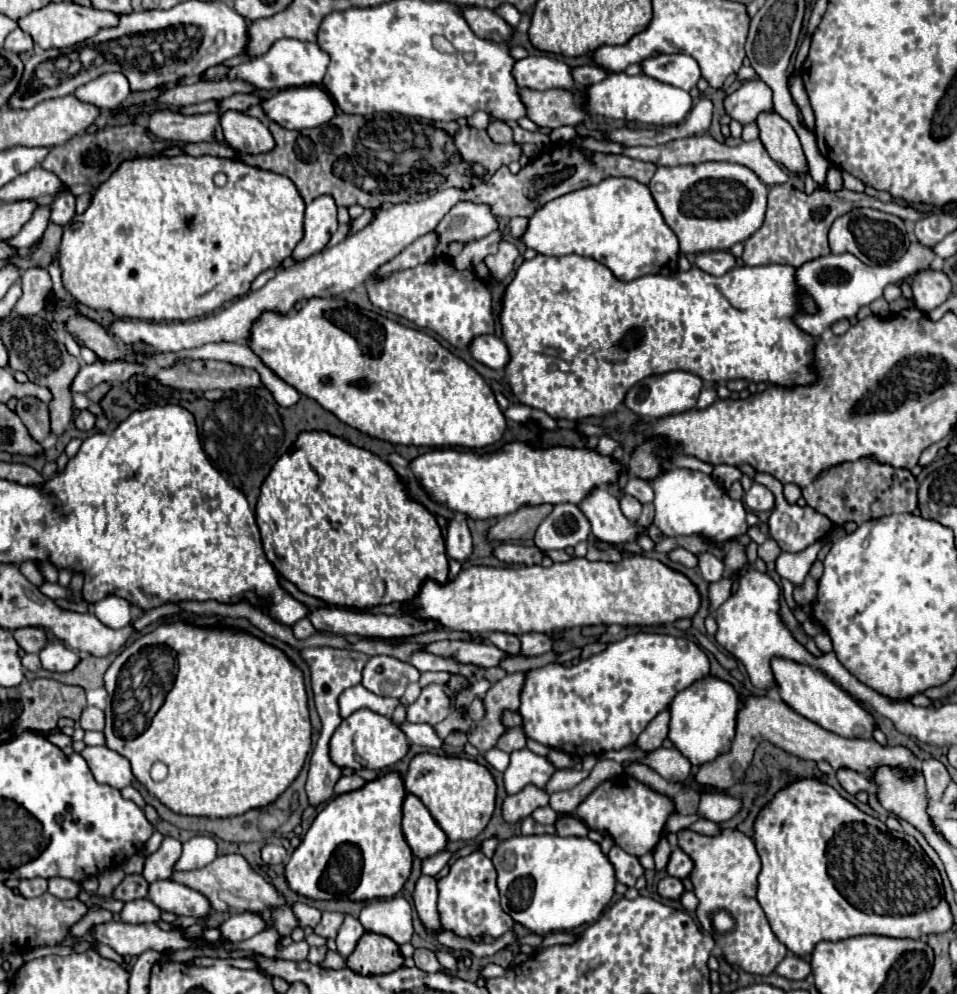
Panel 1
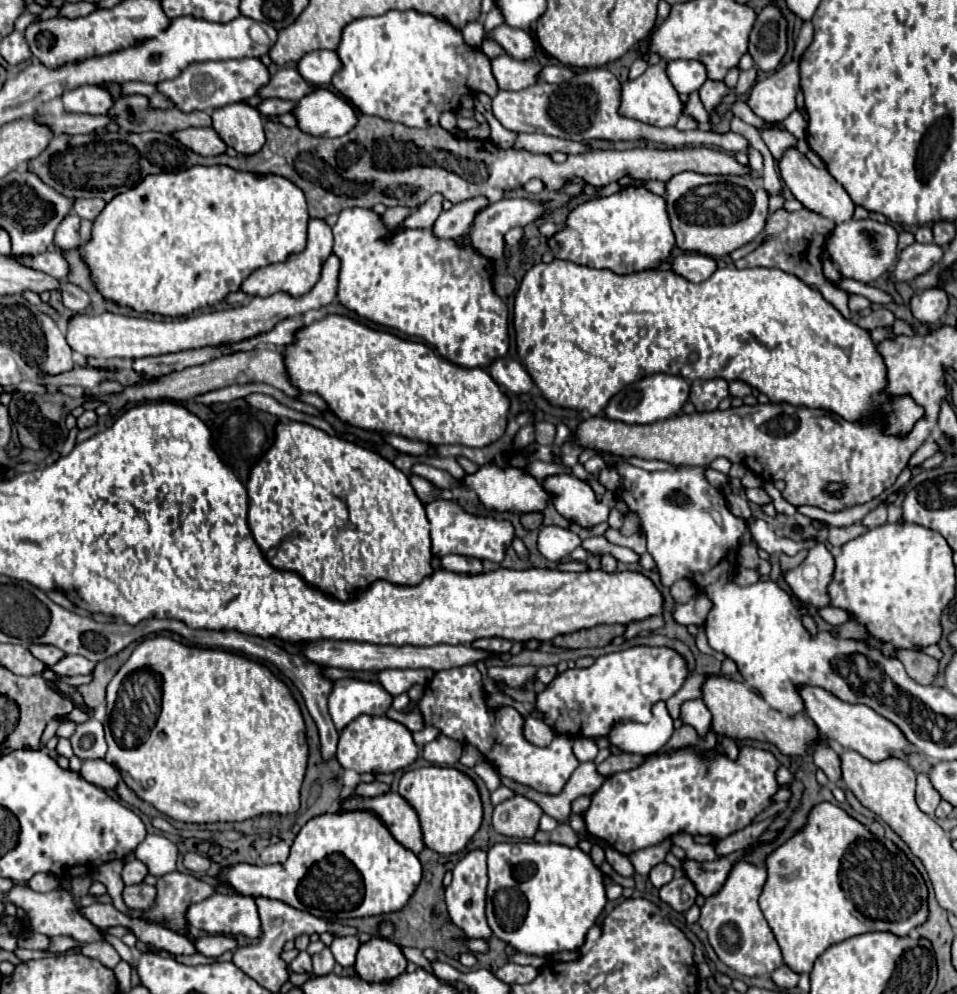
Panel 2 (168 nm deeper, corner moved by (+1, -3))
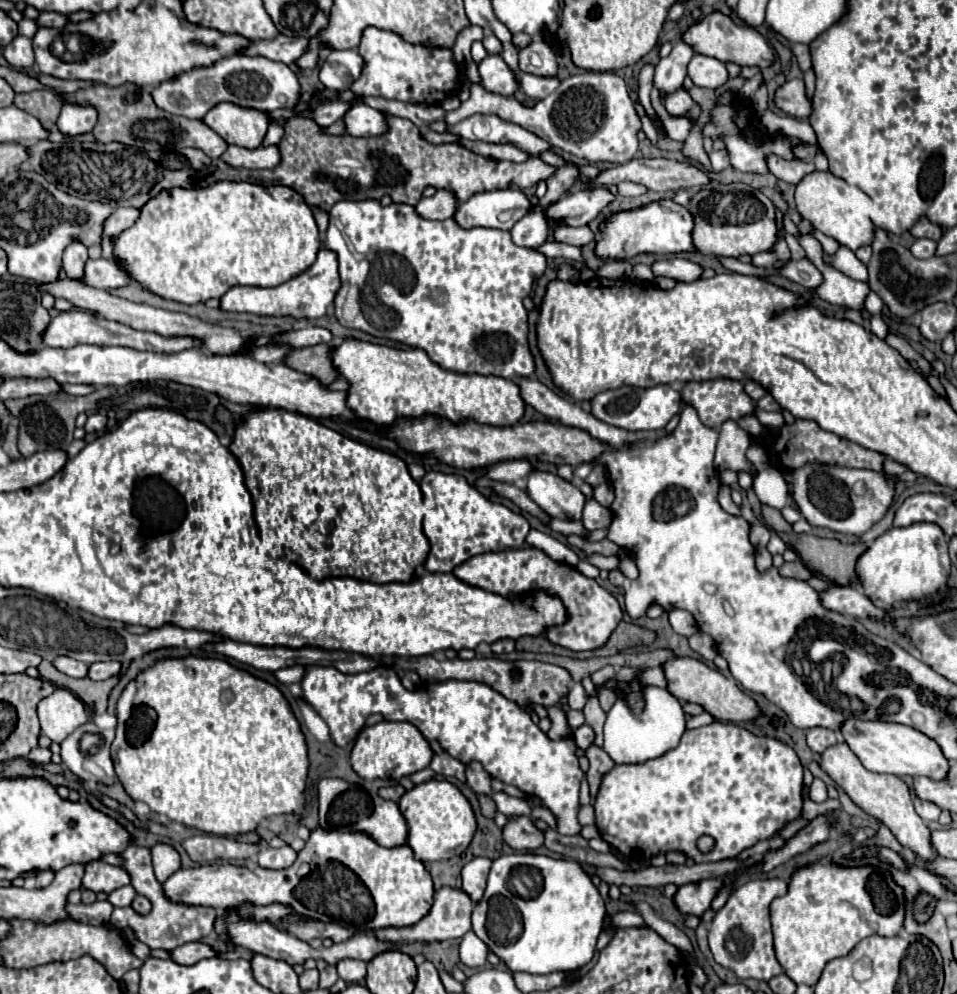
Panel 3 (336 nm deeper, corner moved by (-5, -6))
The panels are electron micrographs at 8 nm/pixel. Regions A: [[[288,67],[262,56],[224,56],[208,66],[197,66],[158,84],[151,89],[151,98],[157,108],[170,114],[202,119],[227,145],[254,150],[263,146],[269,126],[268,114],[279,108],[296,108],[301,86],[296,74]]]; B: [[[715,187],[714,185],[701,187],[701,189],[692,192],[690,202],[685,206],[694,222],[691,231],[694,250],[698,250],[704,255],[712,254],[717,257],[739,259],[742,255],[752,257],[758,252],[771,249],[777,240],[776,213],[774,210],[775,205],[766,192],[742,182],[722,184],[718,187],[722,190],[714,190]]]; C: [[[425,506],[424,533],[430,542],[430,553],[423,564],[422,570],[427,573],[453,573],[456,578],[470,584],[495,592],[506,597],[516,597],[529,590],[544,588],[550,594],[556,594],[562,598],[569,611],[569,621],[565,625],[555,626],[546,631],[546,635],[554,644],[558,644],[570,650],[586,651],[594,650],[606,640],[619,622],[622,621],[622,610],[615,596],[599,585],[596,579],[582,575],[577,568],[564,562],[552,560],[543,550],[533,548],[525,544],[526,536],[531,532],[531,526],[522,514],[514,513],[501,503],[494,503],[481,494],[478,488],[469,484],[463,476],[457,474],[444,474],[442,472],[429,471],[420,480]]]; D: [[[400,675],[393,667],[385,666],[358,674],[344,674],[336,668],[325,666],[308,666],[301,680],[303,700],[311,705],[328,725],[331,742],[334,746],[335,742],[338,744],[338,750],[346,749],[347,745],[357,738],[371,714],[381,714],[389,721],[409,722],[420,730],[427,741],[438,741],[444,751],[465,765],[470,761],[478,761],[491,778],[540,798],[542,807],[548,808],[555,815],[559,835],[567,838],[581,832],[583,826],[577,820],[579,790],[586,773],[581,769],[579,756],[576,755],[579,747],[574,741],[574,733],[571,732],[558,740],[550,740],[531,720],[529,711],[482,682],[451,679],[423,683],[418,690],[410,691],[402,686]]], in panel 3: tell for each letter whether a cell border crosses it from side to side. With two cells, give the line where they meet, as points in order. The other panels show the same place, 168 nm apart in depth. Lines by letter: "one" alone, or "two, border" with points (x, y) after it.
A: two, border (269, 112), (255, 107), (244, 107), (230, 101), (221, 101), (201, 118)
B: one
C: two, border (525, 545), (499, 552), (489, 551), (476, 554), (460, 562), (452, 570), (453, 572)
D: one

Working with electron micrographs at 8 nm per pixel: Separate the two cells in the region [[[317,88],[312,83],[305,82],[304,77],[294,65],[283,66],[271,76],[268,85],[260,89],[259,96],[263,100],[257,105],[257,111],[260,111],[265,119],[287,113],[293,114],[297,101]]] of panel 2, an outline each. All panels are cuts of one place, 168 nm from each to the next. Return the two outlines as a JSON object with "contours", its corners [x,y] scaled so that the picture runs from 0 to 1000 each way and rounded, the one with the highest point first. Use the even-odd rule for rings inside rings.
{"contours":[[[[307,65],[296,66],[287,75],[283,76],[283,81],[271,92],[271,97],[275,100],[295,100],[313,102],[323,93],[331,91],[331,87],[319,82],[318,77]]],[[[277,99],[269,106],[269,112],[272,112],[275,119],[279,120],[283,119],[283,117],[294,117],[300,114],[306,115],[306,109],[309,109],[309,107],[309,102]]]]}

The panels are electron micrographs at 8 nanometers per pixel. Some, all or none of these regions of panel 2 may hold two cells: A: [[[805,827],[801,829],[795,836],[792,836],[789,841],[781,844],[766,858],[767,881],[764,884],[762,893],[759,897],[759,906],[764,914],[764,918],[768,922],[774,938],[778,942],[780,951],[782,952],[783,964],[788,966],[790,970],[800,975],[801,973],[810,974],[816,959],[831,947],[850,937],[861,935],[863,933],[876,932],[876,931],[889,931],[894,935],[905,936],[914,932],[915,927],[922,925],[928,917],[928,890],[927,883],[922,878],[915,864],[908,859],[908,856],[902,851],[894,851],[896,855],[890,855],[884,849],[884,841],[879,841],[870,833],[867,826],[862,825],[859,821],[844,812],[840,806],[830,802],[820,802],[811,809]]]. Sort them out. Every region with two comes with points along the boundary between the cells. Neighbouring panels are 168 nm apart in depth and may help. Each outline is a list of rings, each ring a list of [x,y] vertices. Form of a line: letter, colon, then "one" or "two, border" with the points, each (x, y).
A: one

